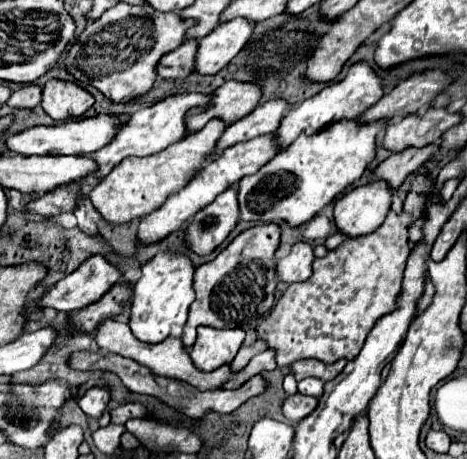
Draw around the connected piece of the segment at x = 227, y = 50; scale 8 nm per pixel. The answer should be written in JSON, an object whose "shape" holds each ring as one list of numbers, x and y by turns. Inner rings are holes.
{"shape":[[232,19,220,23,210,35,198,39,198,53,194,71,198,75,216,75,252,37,252,23,246,19]]}

